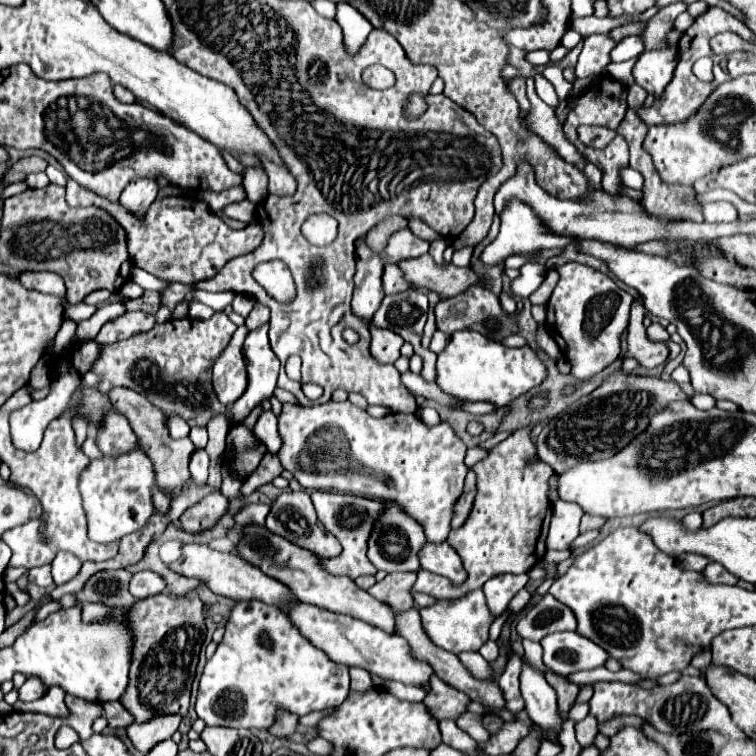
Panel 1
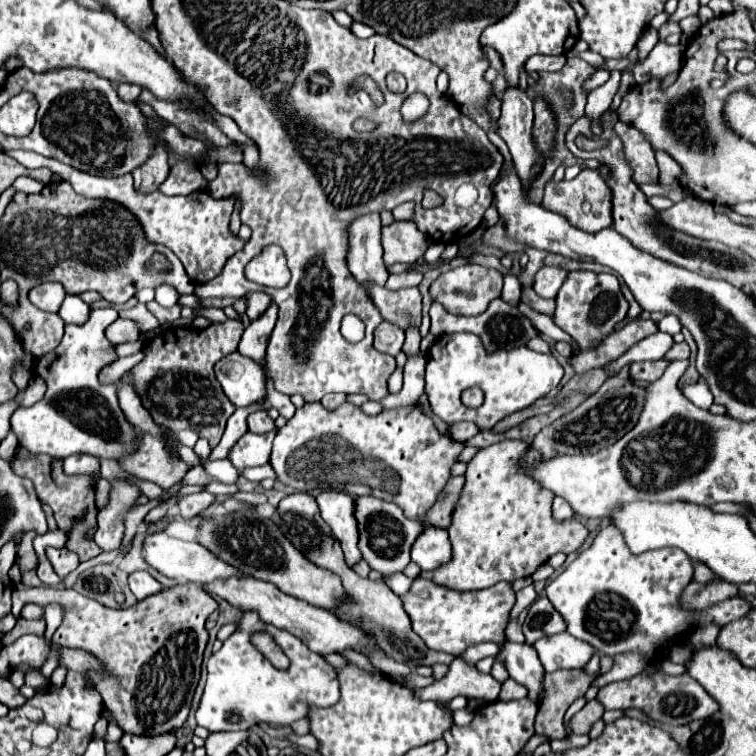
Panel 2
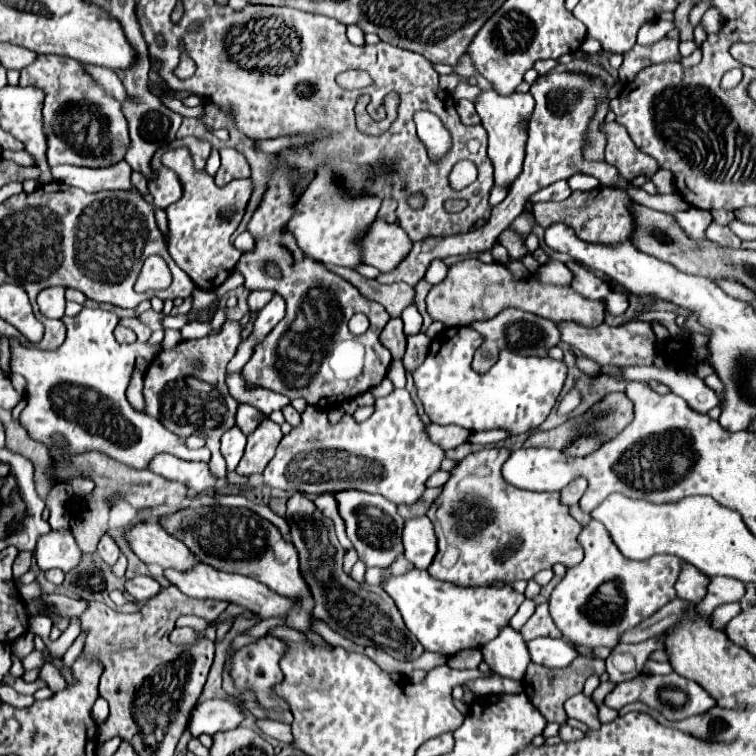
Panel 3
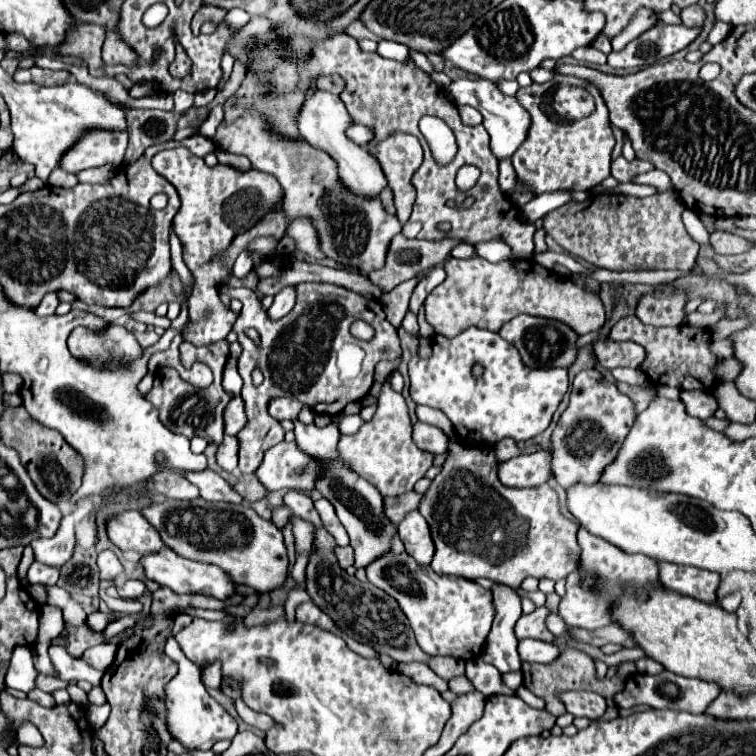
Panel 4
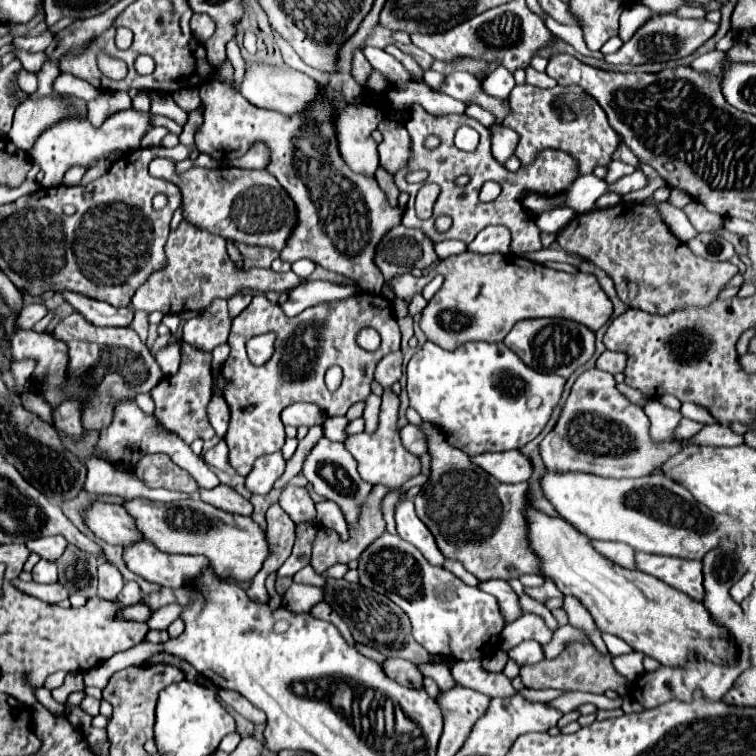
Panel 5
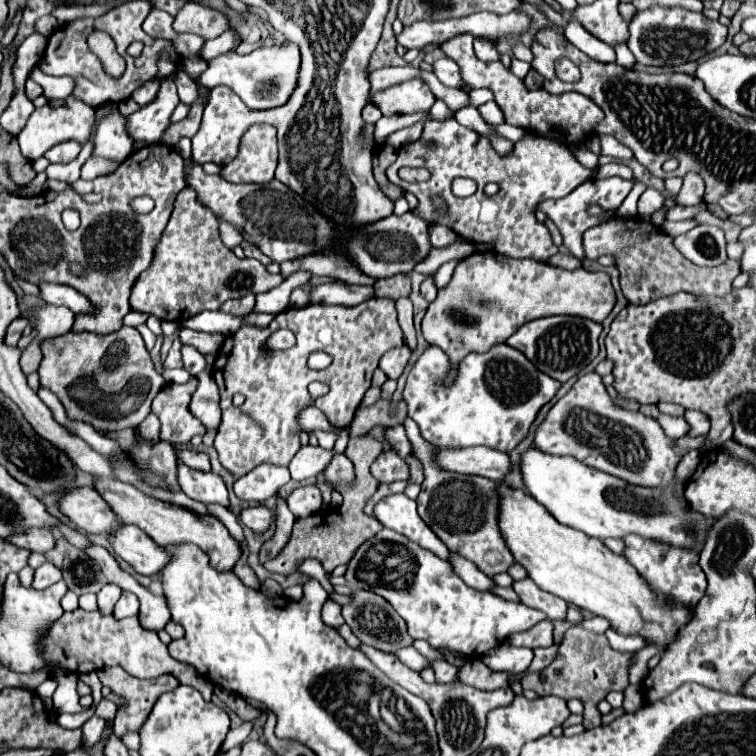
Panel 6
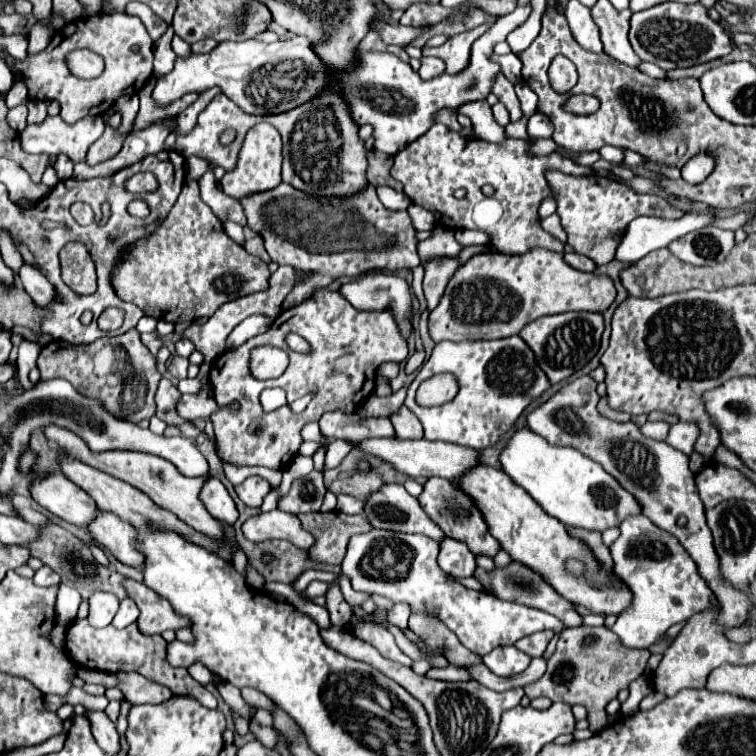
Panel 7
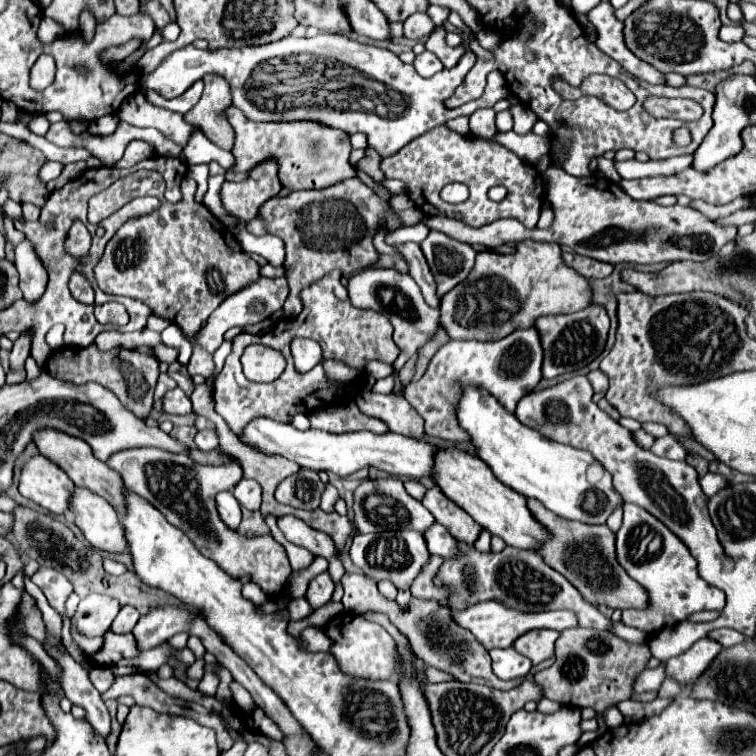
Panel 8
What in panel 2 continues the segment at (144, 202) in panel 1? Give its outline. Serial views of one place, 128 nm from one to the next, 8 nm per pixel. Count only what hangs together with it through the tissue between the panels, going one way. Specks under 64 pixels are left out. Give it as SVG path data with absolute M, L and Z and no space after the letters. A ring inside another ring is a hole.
M156 144L156 156L152 156L148 162L136 168L136 172L132 172L134 188L142 194L156 192L158 186L166 180L168 170L170 170L168 154L164 152L164 148L160 148L160 144Z

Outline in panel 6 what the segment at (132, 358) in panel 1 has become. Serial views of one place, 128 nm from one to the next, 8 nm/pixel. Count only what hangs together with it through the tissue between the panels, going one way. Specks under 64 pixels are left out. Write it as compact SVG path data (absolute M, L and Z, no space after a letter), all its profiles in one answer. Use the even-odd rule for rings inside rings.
M196 378L186 384L166 384L152 400L152 412L160 420L160 440L186 446L192 436L204 436L206 426L190 412L188 404L196 392Z

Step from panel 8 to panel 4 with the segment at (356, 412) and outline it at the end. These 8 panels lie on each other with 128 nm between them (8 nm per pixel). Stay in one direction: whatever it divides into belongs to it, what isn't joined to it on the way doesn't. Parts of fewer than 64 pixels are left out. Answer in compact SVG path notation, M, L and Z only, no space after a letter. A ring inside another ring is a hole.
M272 398L268 402L268 412L276 418L276 420L294 420L298 416L302 408L302 402L298 402L296 398ZM424 422L414 424L412 438L416 440L416 444L420 448L424 448L432 454L444 454L444 452L448 452L450 444L456 442L454 436L448 436L438 426L430 426L430 424L424 424Z

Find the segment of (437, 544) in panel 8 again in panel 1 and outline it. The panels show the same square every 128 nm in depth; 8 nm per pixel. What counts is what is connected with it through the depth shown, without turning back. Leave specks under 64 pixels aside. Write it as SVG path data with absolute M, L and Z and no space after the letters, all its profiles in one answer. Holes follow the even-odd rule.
M524 664L522 674L520 674L520 688L522 688L524 702L526 702L528 718L536 726L540 726L544 730L548 728L548 732L554 732L558 736L562 732L564 716L558 710L556 692L546 682L544 674L538 670L532 670Z

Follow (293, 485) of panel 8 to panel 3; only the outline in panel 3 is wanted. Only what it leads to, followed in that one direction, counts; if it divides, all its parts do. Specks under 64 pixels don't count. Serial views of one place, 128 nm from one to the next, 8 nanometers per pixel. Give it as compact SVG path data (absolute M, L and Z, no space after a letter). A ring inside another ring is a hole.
M292 494L288 498L286 522L290 526L290 542L296 546L300 556L302 576L312 592L312 614L316 618L356 644L370 646L372 642L372 646L384 650L396 660L402 660L402 656L404 660L414 660L424 654L424 646L408 632L390 594L380 586L370 588L368 584L358 584L342 570L344 548L334 534L334 524L314 506L306 494Z

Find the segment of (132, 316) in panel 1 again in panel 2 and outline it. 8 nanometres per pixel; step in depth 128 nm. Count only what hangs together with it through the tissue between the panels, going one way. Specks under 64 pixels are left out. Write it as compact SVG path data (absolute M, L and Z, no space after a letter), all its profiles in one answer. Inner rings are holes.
M118 318L112 322L110 330L108 330L108 338L112 340L112 344L122 344L122 342L136 342L142 338L140 326L134 320L128 318Z

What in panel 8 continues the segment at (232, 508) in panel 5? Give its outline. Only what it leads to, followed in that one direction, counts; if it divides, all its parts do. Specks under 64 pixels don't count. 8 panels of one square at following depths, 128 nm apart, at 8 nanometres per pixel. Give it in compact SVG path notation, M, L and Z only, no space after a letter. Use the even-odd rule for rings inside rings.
M280 516L278 518L278 528L296 546L302 546L302 548L310 550L314 556L324 556L326 560L330 560L332 562L332 576L330 578L334 580L334 584L338 584L342 580L344 568L342 568L340 560L336 558L336 548L334 548L334 542L332 542L330 536L306 526L296 516Z

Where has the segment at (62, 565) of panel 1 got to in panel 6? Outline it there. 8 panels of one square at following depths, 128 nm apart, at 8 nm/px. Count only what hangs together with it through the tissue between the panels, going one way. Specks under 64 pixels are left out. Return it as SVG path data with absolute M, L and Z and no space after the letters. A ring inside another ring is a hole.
M32 528L32 532L20 534L20 536L10 536L8 538L12 544L18 548L26 548L30 552L46 554L56 546L56 536L52 530L42 530L42 528Z

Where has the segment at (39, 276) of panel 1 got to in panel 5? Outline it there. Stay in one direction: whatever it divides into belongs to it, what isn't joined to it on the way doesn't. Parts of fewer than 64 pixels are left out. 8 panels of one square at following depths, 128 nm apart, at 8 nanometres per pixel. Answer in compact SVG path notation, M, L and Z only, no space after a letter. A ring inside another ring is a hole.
M30 304L22 310L20 314L20 326L22 328L32 328L36 322L40 322L48 314L48 308L44 304Z

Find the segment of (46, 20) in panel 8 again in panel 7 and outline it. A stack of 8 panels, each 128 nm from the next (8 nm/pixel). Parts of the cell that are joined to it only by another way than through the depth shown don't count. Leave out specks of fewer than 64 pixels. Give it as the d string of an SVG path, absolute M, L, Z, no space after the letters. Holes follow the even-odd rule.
M34 24L34 28L30 30L28 34L28 52L40 52L48 46L50 42L50 36L52 36L52 30L46 28L46 26L40 26L40 24Z

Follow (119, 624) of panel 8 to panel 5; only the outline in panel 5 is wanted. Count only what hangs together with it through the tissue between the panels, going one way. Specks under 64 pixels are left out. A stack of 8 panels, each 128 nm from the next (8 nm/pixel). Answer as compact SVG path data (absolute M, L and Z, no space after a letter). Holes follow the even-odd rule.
M126 582L122 592L118 594L118 600L124 604L124 606L132 606L132 604L138 604L142 600L142 592L140 592L140 586L136 582Z

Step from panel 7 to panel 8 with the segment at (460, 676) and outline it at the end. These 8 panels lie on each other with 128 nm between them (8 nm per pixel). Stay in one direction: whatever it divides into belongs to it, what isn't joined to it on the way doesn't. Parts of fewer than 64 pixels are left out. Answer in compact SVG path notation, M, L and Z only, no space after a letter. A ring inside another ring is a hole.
M426 668L426 680L428 682L446 682L446 680L454 680L454 676L450 676L444 670L436 670L436 668Z

